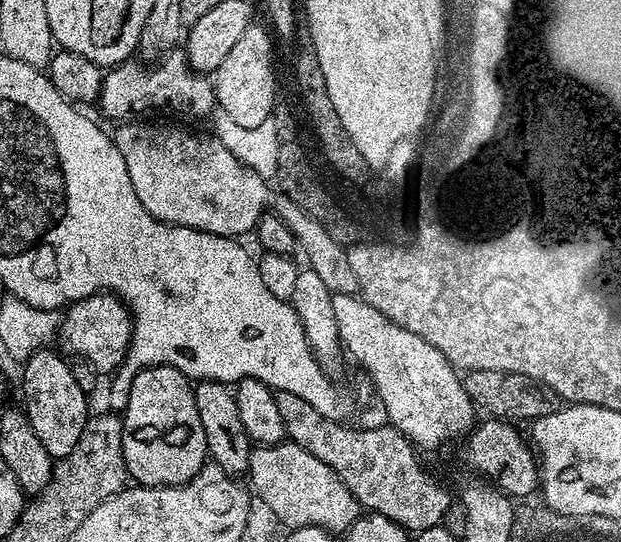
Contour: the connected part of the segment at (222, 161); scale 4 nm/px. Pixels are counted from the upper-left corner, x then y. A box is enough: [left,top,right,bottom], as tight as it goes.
[112,122,360,295]

